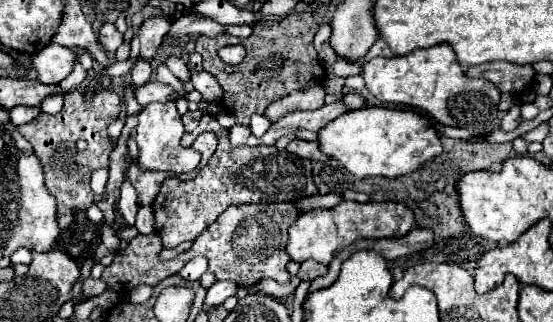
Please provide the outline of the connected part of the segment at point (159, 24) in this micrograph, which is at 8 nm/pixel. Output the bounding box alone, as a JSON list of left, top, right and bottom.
[140,17,172,59]

